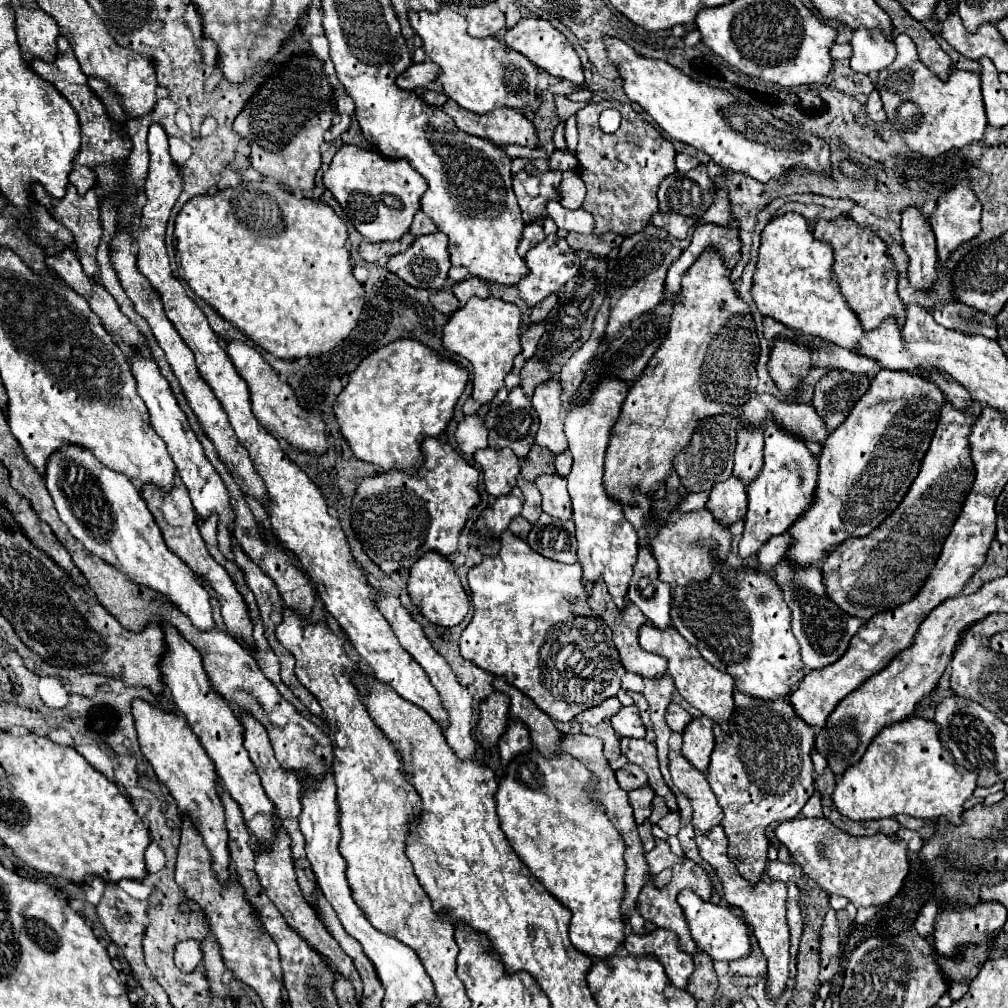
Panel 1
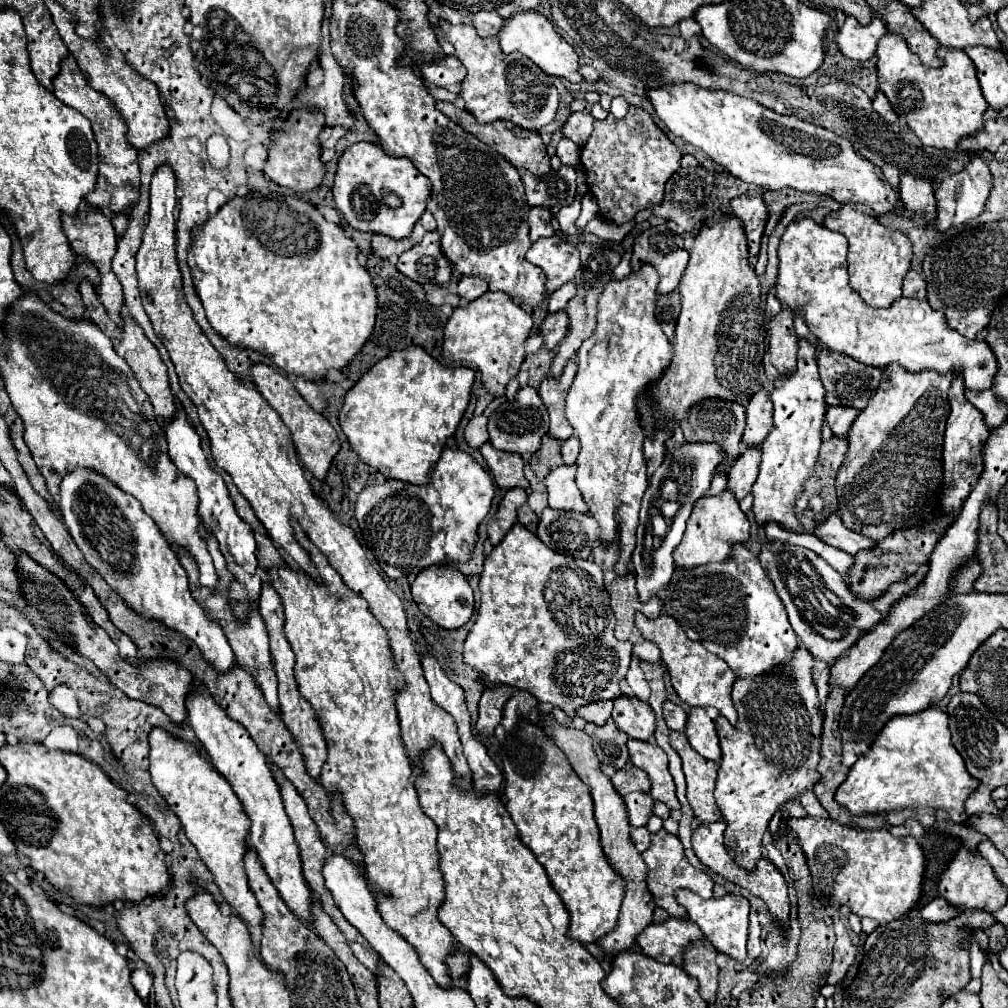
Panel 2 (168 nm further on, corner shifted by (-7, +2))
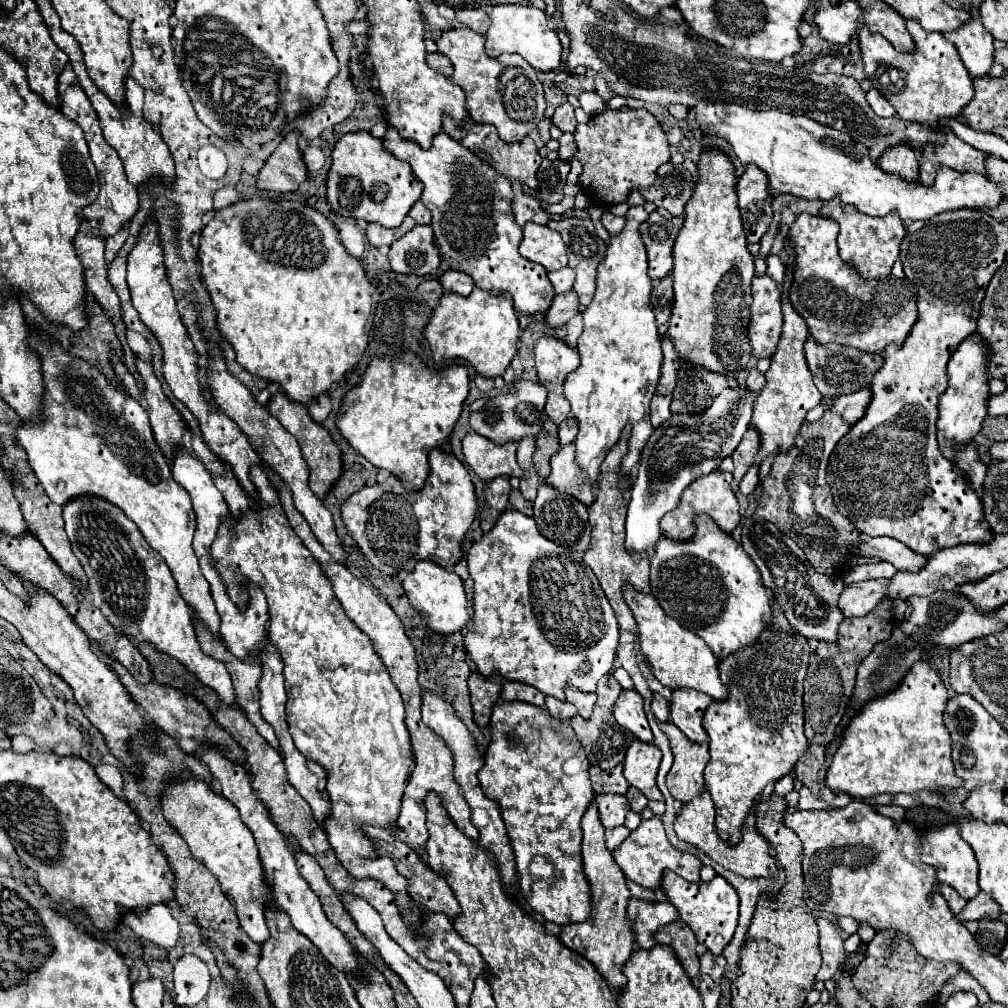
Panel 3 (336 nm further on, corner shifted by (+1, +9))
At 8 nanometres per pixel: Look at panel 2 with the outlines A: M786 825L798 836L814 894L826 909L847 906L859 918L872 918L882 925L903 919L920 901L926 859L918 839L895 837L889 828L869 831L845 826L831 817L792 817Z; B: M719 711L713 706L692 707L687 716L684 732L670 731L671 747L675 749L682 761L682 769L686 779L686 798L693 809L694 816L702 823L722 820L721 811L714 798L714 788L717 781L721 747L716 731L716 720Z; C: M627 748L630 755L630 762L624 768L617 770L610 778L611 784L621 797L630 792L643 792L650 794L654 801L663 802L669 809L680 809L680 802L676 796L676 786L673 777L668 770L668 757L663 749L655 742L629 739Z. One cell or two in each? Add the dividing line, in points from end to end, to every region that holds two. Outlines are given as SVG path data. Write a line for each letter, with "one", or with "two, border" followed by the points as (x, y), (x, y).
A: one
B: two, border (684, 732), (687, 741), (699, 753), (718, 763)
C: two, border (630, 762), (646, 773), (650, 782), (648, 792)

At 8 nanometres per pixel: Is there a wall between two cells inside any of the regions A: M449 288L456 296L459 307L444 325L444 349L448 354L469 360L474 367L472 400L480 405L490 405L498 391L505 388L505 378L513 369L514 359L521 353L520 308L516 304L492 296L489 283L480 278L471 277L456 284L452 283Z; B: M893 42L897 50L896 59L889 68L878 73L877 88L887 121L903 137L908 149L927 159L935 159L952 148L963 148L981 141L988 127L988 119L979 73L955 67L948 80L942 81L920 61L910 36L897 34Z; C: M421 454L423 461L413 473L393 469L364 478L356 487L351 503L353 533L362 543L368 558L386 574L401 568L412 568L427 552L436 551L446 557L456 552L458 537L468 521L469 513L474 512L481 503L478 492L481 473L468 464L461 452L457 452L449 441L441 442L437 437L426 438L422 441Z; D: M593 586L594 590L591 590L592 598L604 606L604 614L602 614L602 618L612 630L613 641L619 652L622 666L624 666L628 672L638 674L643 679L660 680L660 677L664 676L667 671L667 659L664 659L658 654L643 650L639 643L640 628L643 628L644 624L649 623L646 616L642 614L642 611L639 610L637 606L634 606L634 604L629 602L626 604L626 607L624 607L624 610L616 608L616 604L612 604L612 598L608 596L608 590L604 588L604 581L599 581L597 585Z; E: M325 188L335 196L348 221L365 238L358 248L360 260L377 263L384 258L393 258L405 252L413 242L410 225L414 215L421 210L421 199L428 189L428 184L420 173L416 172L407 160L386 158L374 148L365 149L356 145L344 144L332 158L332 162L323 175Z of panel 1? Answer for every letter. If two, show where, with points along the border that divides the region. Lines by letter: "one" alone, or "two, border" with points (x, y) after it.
A: two, border (491, 295), (486, 297), (473, 296), (459, 307)
B: one
C: one
D: one
E: two, border (408, 233), (404, 233), (398, 239), (392, 241), (373, 242), (365, 240)

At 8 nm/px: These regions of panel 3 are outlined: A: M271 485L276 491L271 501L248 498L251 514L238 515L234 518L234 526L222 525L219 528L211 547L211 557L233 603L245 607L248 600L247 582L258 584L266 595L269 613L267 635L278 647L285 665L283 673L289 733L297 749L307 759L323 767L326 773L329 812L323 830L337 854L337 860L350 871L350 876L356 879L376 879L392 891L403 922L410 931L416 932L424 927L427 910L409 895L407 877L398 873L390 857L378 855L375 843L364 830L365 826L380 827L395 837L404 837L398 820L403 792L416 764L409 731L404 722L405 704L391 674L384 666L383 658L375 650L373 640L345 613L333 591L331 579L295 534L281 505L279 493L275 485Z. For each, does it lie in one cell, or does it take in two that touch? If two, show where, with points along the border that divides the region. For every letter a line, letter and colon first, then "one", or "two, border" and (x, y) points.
A: one

